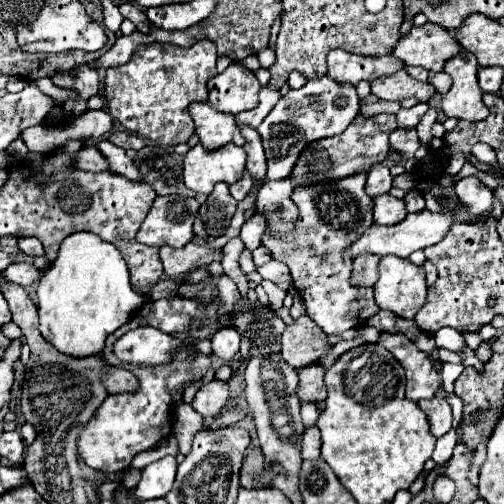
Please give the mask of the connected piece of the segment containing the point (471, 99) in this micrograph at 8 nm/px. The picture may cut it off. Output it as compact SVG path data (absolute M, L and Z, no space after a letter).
M461 50L455 58L447 60L445 72L453 78L453 86L441 102L445 116L469 122L485 120L489 116L489 108L481 100L483 90L477 84L477 68L475 56L467 50Z

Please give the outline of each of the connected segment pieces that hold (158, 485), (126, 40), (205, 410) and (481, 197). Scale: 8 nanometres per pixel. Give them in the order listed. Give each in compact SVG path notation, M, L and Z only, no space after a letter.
M165 456L161 460L149 464L147 468L143 468L141 482L135 488L135 496L141 502L153 500L153 498L163 498L173 486L175 472L177 472L175 456Z
M133 32L131 36L121 36L117 38L117 42L113 44L111 50L107 50L99 60L91 62L91 66L95 68L115 68L115 66L121 66L121 64L127 64L127 60L131 58L133 50L143 44L143 34L141 32Z
M213 380L209 384L205 384L197 394L195 394L195 400L191 402L193 410L197 410L201 416L205 418L215 418L225 402L229 398L229 386L227 382L219 382L219 380Z
M477 176L459 180L455 184L455 194L471 216L485 216L487 212L491 212L493 192Z

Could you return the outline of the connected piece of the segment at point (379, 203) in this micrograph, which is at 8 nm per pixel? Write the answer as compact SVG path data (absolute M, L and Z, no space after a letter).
M383 194L375 198L375 224L397 224L399 220L403 220L407 216L407 208L405 202L391 196L391 194Z

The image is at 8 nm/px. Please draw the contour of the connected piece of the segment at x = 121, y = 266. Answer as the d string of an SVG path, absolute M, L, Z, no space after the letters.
M77 232L63 240L57 260L37 284L39 332L67 356L93 356L105 348L107 336L133 318L145 298L129 284L129 270L121 252L93 232Z

